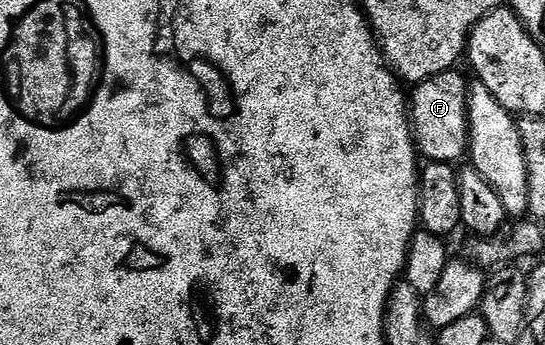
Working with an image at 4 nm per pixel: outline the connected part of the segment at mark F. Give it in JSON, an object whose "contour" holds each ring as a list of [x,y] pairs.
{"contour":[[[445,73],[425,83],[415,84],[416,91],[410,95],[410,126],[414,132],[414,143],[421,152],[429,155],[429,160],[439,161],[444,165],[456,165],[460,158],[467,156],[470,151],[470,124],[468,122],[468,96],[470,86],[457,73]]]}

